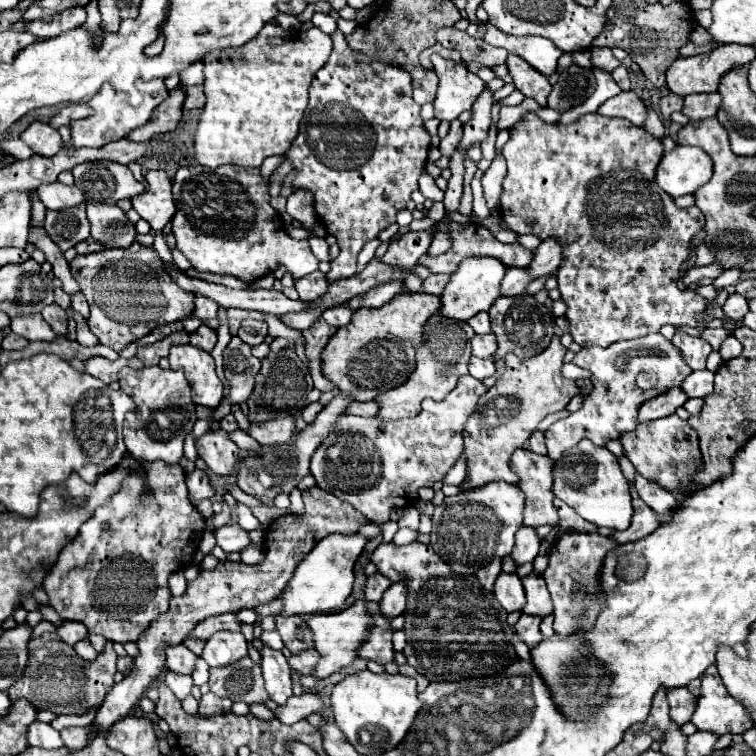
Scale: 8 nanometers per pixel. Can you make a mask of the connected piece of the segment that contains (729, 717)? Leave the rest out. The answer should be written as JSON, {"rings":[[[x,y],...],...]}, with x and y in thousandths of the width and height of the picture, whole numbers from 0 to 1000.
{"rings":[[[934,886],[929,894],[929,918],[926,918],[926,899],[915,899],[910,905],[913,915],[923,923],[923,937],[915,944],[915,955],[923,966],[939,966],[950,974],[966,968],[966,971],[981,971],[997,960],[997,952],[992,952],[992,942],[960,915],[960,907],[955,905],[955,897],[947,886]]]}

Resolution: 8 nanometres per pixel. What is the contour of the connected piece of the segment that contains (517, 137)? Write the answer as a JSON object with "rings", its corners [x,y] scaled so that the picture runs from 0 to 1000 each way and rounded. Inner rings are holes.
{"rings":[[[698,148],[685,159],[680,167],[675,167],[675,183],[669,193],[664,196],[664,204],[672,217],[672,230],[664,243],[664,259],[661,259],[661,286],[672,296],[675,304],[683,310],[706,310],[712,315],[725,315],[733,312],[735,317],[743,317],[746,325],[746,347],[738,357],[738,384],[743,389],[743,397],[751,402],[749,421],[754,423],[754,442],[762,455],[767,458],[807,458],[817,450],[831,450],[831,447],[849,447],[862,439],[873,439],[878,429],[889,431],[915,431],[921,434],[926,426],[921,418],[934,413],[931,394],[923,392],[921,386],[905,386],[897,373],[899,373],[899,349],[913,341],[913,317],[921,307],[929,304],[931,299],[931,286],[929,280],[915,272],[915,275],[894,275],[892,265],[865,243],[865,225],[870,220],[870,212],[876,209],[876,188],[865,180],[860,180],[852,169],[844,169],[833,164],[831,159],[823,156],[799,156],[794,151],[772,151],[757,164],[722,164],[714,161],[714,156],[706,148]]]}

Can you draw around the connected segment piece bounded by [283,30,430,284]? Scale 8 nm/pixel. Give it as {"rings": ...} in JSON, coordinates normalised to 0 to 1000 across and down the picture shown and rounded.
{"rings":[[[450,40],[437,45],[437,50],[442,63],[410,111],[410,135],[397,164],[397,180],[392,180],[384,201],[374,206],[394,225],[389,249],[405,249],[415,257],[418,283],[450,325],[450,339],[437,347],[437,360],[431,362],[434,376],[471,362],[474,336],[481,323],[524,294],[524,283],[537,275],[542,257],[553,251],[553,235],[561,228],[569,196],[556,140],[545,130],[542,98],[534,90],[489,79],[479,69],[466,66]]]}

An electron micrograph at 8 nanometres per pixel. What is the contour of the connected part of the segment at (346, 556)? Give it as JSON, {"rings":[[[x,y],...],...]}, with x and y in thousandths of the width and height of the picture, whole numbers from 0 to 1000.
{"rings":[[[439,706],[423,714],[413,730],[394,746],[389,765],[381,770],[373,794],[373,812],[418,812],[444,810],[455,802],[468,772],[468,743],[487,714],[476,706]]]}

